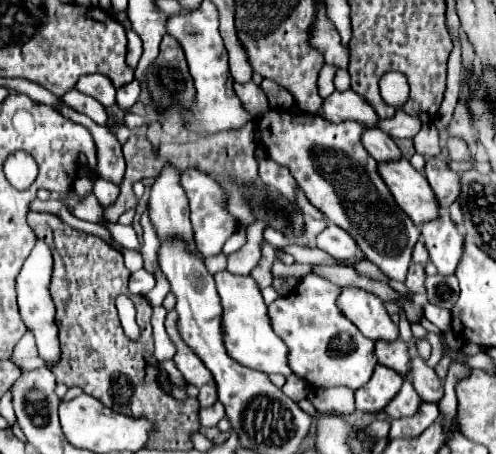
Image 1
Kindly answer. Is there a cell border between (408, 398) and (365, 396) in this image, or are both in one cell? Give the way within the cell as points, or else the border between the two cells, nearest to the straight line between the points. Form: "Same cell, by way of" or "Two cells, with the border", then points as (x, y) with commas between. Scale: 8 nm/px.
Two cells, with the border (385, 410), (385, 408), (389, 406), (390, 401), (394, 399), (394, 397), (398, 394), (398, 391), (402, 388), (405, 378)

